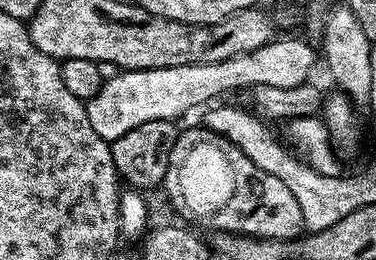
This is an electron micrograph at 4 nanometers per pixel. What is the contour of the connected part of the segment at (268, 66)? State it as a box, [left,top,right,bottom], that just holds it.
[85,38,318,144]

